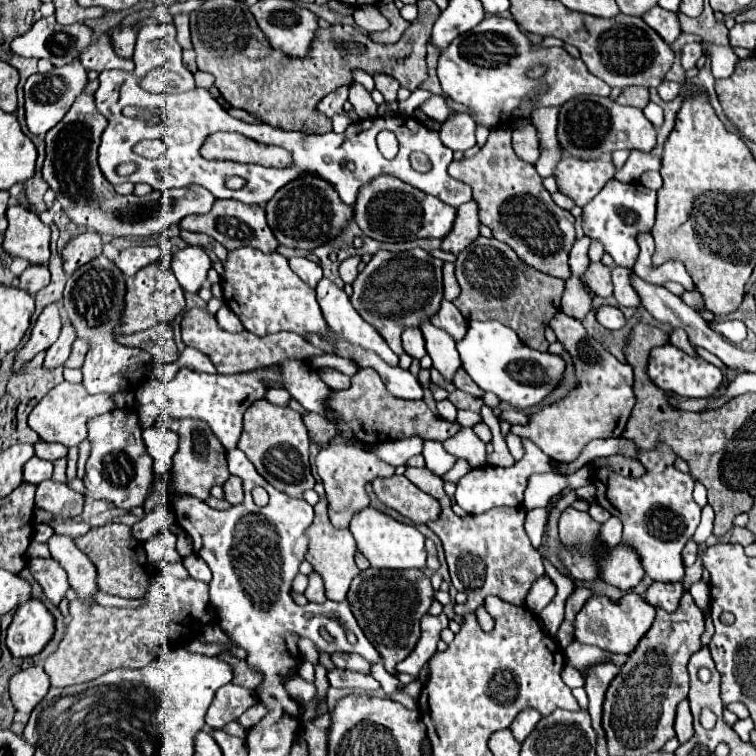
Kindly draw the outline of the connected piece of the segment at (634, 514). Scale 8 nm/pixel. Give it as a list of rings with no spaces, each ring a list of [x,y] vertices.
[[[659,444],[651,452],[639,452],[639,462],[647,468],[647,476],[625,478],[605,468],[597,470],[593,476],[593,484],[597,486],[597,504],[621,518],[623,542],[637,550],[645,574],[659,582],[681,582],[685,578],[681,550],[693,536],[701,518],[701,508],[691,496],[695,480],[689,474],[675,470],[673,460],[675,454],[671,448]]]

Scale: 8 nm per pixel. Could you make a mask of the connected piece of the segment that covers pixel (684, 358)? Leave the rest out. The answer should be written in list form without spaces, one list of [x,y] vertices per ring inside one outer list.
[[[673,344],[659,346],[659,348],[651,350],[651,356],[649,356],[649,376],[665,392],[675,392],[675,394],[679,394],[683,398],[711,396],[713,390],[723,380],[723,374],[721,374],[721,370],[717,366],[705,362],[703,358],[693,358],[693,356],[685,354],[683,350],[675,348]]]

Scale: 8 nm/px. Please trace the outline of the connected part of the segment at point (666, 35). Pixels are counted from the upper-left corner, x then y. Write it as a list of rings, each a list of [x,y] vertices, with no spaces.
[[[653,6],[649,12],[645,12],[641,16],[655,32],[659,32],[659,36],[667,42],[673,44],[673,40],[681,34],[681,24],[679,24],[679,16],[663,10],[661,6]]]

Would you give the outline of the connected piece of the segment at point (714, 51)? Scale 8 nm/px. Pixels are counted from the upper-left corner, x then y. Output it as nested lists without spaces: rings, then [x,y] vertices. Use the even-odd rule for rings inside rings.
[[[701,42],[701,46],[703,46],[705,54],[711,58],[711,72],[715,76],[715,80],[729,78],[733,74],[735,62],[737,62],[737,56],[731,50],[731,46],[717,46],[711,42]]]

